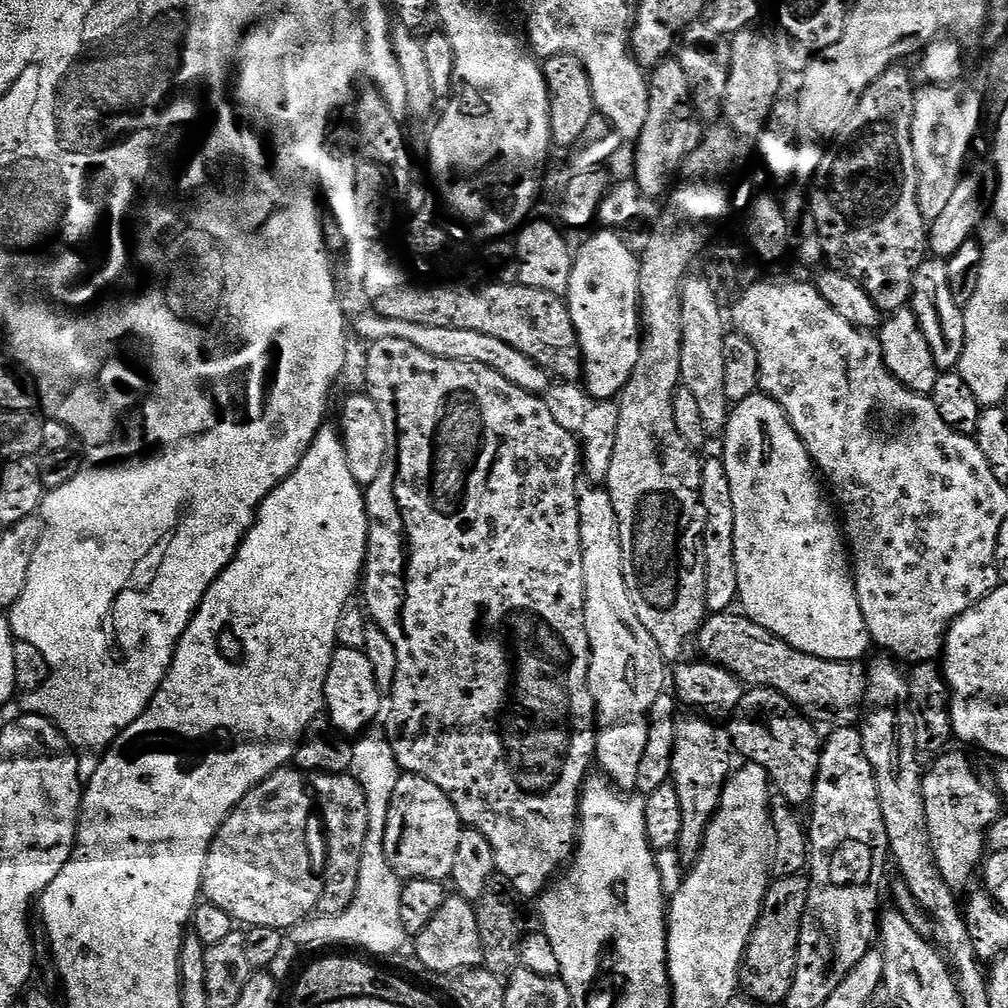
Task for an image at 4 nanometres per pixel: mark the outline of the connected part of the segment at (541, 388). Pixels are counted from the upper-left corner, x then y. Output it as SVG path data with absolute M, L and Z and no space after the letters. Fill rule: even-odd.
M368 310L357 315L354 320L354 332L364 339L364 342L373 344L382 338L402 338L406 342L414 342L418 350L426 350L426 354L434 354L434 358L446 358L454 362L470 362L481 364L514 382L527 392L544 394L550 385L550 377L545 368L538 366L526 354L518 354L514 346L506 346L498 338L490 338L490 334L478 334L475 330L450 330L450 326L418 326L414 322L398 322L385 316L380 316L375 310Z

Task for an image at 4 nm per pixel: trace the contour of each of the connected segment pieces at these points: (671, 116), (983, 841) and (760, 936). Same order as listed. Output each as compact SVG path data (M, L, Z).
M669 58L651 69L648 93L650 110L646 114L646 126L642 126L642 134L634 141L637 164L634 179L645 196L655 198L663 197L673 187L684 161L699 146L702 132L696 129L694 121L688 120L694 116L691 84L679 59Z
M952 751L937 755L932 769L923 773L922 798L938 868L946 878L946 886L960 894L975 876L977 879L978 869L985 863L988 832L1005 811L1005 801L991 783L988 785L972 769L972 760L966 753Z
M804 874L798 876L781 876L773 879L768 885L768 893L764 899L760 917L750 934L750 942L744 951L744 965L740 968L740 983L743 991L748 991L745 993L762 1006L768 1006L768 1004L783 1005L788 999L790 986L794 982L796 974L798 942L802 934L802 918L806 914L811 885L811 879Z

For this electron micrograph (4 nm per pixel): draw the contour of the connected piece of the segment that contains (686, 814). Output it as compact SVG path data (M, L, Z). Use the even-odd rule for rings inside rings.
M700 714L684 715L676 721L670 783L678 790L678 798L682 801L682 834L675 849L679 852L685 869L691 870L698 862L700 848L704 844L708 828L712 825L716 813L720 811L724 786L728 783L728 777L734 768L734 749L727 727Z

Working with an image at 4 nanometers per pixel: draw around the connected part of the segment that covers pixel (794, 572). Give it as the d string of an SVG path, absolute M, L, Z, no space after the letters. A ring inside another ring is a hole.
M757 390L750 398L738 402L729 411L728 424L724 428L722 442L724 442L722 459L726 466L726 478L730 478L730 494L734 498L734 558L738 570L738 604L739 607L744 607L741 608L743 615L758 622L758 626L770 630L770 634L782 638L790 646L811 656L827 660L863 661L865 659L863 656L867 654L868 648L870 649L870 637L866 622L862 618L862 606L858 606L856 577L850 559L850 549L846 543L845 533L842 531L841 521L830 500L830 505L828 505L828 500L824 497L823 490L820 489L822 480L818 475L816 465L812 463L812 455L806 450L806 446L792 425L786 410L782 410L782 406L778 406L778 402L774 402L774 398L765 396L763 392Z

